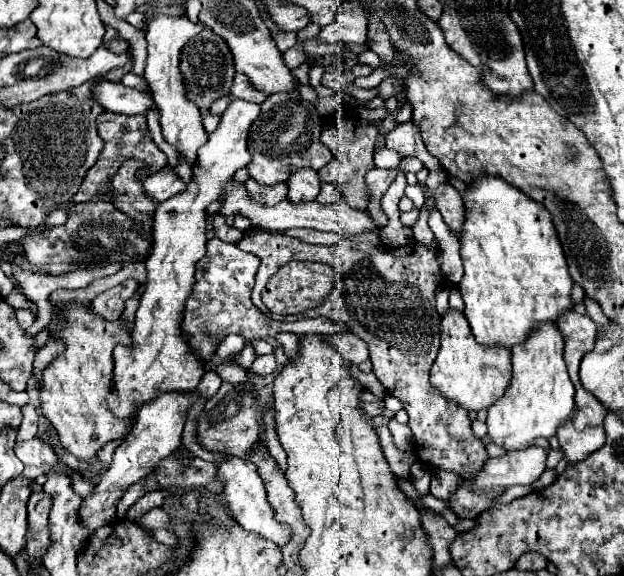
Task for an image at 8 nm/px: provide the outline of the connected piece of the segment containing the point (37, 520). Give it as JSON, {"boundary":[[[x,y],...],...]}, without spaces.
{"boundary":[[[33,492],[27,502],[29,530],[25,534],[25,552],[33,558],[41,558],[49,548],[49,508],[51,498],[45,492]]]}

